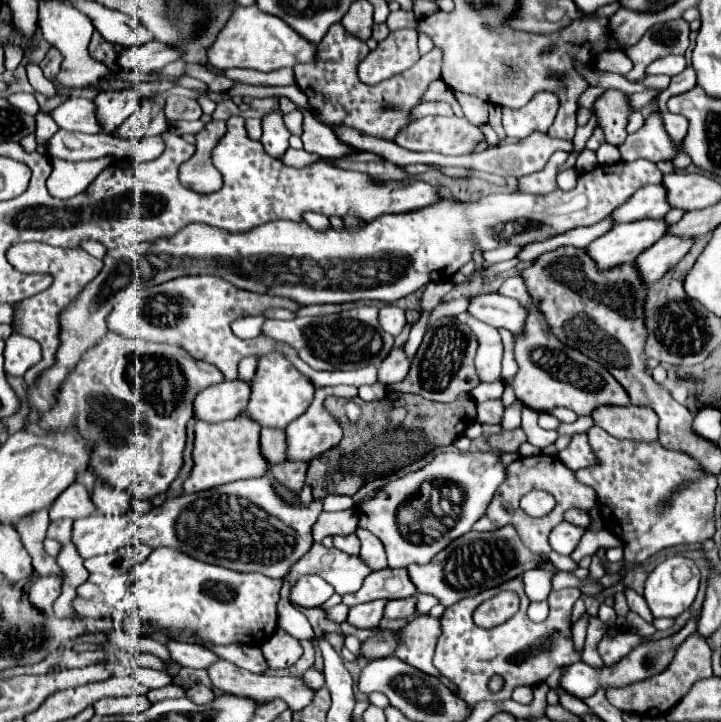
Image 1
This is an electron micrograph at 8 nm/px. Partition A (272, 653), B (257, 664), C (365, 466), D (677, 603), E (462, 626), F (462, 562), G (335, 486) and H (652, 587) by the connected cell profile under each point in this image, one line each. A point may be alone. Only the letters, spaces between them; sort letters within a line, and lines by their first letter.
A
B
C G
D H
E
F

